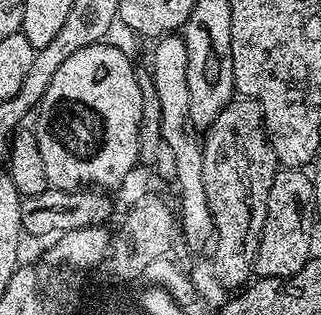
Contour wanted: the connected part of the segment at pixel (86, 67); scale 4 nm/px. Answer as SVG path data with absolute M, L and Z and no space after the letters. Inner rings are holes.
M106 41L93 43L93 45L81 48L73 53L69 59L61 64L60 68L49 81L49 86L44 92L43 98L37 107L39 112L39 143L41 144L41 160L45 163L45 176L48 183L56 190L77 190L80 188L107 188L105 186L119 186L131 174L134 166L140 165L139 160L139 133L141 132L141 88L139 87L140 75L135 74L127 54L118 50L115 46L107 46Z

